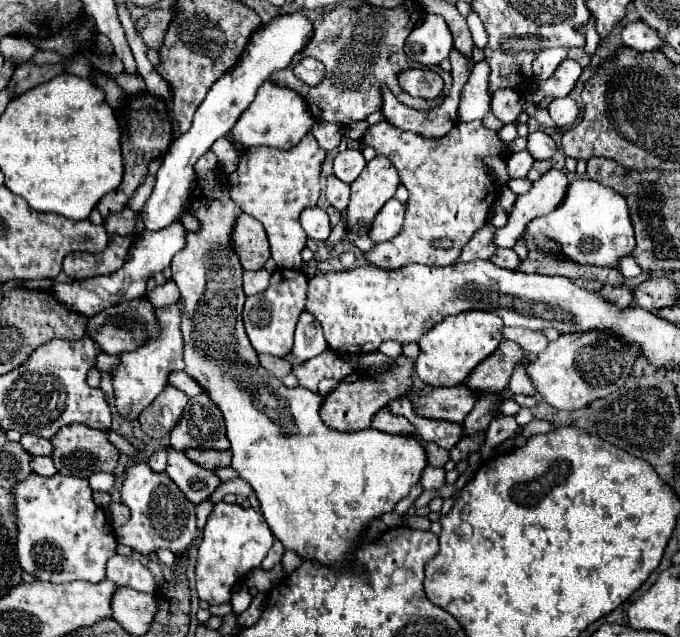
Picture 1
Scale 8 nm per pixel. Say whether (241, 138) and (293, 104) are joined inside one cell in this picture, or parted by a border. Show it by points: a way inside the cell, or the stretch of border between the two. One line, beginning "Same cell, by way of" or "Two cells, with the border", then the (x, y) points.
Same cell, by way of (245, 130)

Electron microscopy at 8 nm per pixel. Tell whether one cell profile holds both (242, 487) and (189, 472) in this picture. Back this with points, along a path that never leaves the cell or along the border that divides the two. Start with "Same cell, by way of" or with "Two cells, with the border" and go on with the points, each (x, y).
Two cells, with the border (210, 500), (211, 495), (214, 494), (214, 492), (217, 490), (217, 487), (222, 483)

